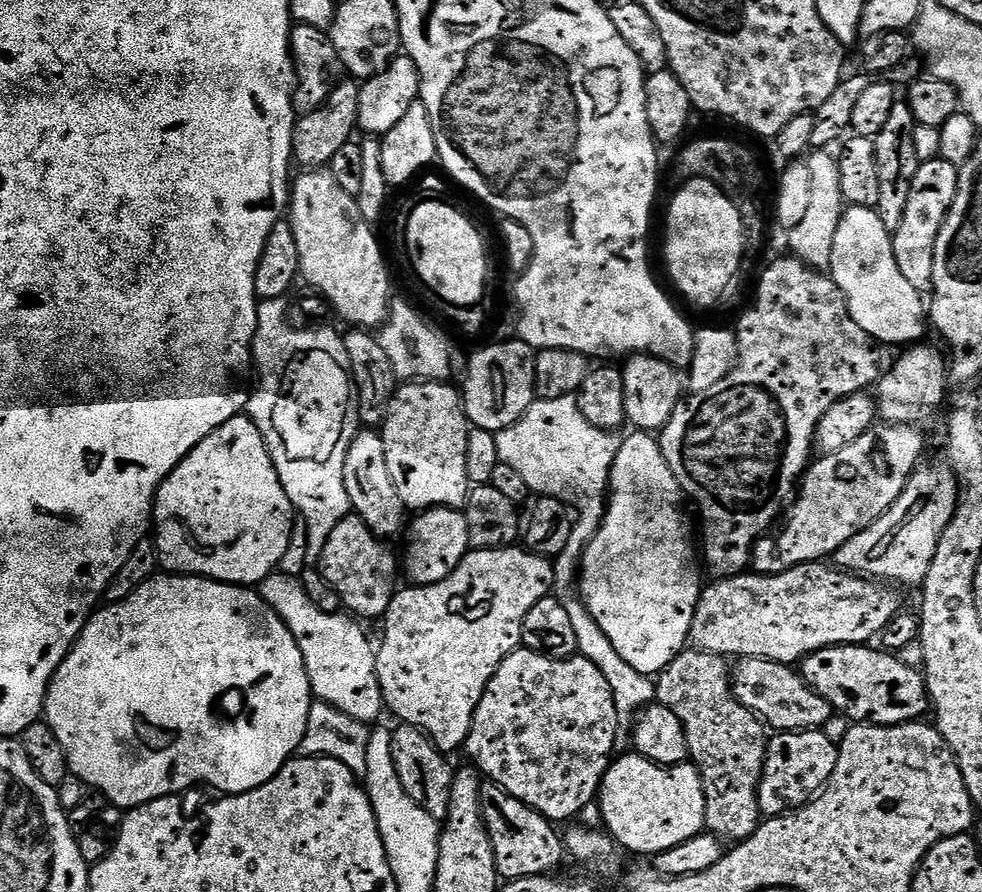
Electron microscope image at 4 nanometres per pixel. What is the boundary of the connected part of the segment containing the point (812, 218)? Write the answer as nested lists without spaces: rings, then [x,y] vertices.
[[[816,150],[807,157],[806,163],[810,170],[810,207],[806,210],[806,218],[802,218],[798,226],[787,229],[786,232],[788,244],[792,247],[791,255],[823,273],[827,273],[832,267],[834,234],[838,234],[838,222],[842,222],[846,211],[846,201],[840,185],[840,166],[837,157],[830,153],[832,152],[828,150]]]

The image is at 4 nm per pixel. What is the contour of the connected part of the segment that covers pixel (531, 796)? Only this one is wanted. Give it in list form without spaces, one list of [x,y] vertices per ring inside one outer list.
[[[521,646],[513,650],[504,659],[502,666],[498,666],[494,678],[490,678],[490,682],[476,707],[472,729],[468,735],[468,740],[464,744],[463,751],[468,752],[467,759],[475,764],[491,783],[498,785],[499,788],[506,789],[510,794],[514,794],[514,798],[526,802],[526,806],[538,810],[546,819],[561,822],[560,820],[568,820],[571,816],[572,819],[579,817],[580,811],[587,804],[591,804],[597,799],[600,783],[604,781],[606,770],[609,764],[612,763],[614,753],[617,751],[617,749],[615,750],[616,732],[619,733],[620,731],[618,710],[614,706],[614,694],[610,690],[610,682],[606,682],[602,670],[598,670],[598,666],[594,666],[594,662],[590,662],[585,656],[579,654],[570,657],[569,660],[555,660],[542,655],[540,652]]]

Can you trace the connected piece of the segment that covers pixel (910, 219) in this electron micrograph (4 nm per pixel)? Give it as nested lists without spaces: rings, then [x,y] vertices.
[[[937,158],[921,163],[918,174],[914,174],[914,186],[910,186],[910,202],[906,202],[906,214],[894,229],[892,249],[898,270],[902,270],[902,278],[906,278],[906,282],[910,282],[910,286],[914,286],[914,290],[921,294],[932,291],[934,250],[948,211],[954,206],[959,181],[960,168],[949,160]]]

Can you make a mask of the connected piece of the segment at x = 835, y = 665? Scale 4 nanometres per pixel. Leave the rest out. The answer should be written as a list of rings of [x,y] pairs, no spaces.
[[[839,644],[835,648],[823,648],[805,656],[798,670],[818,672],[822,662],[832,662],[832,682],[840,686],[840,694],[846,694],[844,702],[838,702],[835,711],[849,721],[858,724],[911,724],[919,721],[924,711],[929,711],[928,682],[919,667],[900,660],[899,655],[876,646],[863,644]]]

